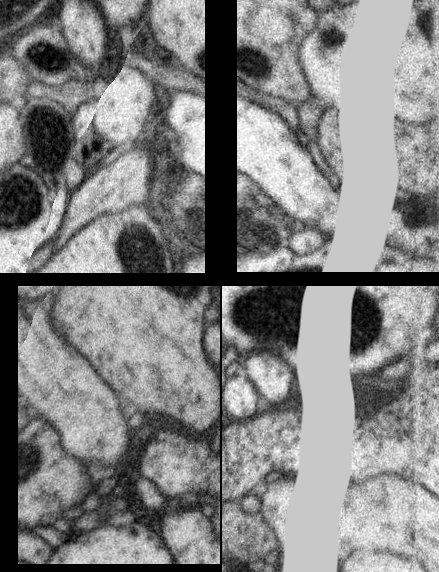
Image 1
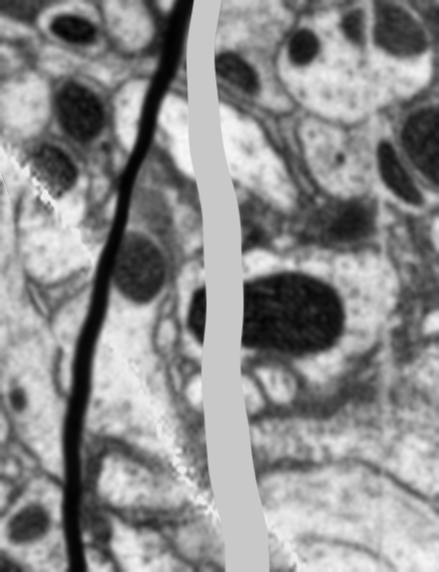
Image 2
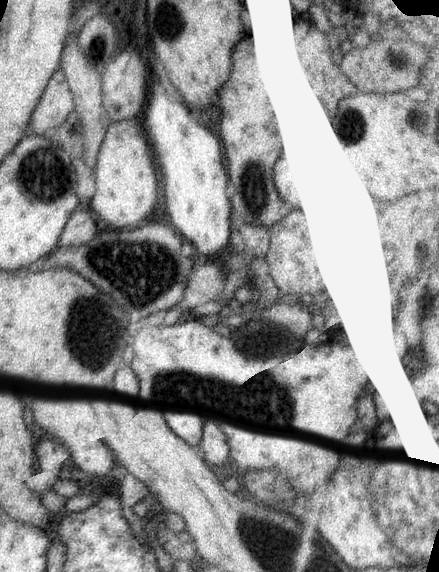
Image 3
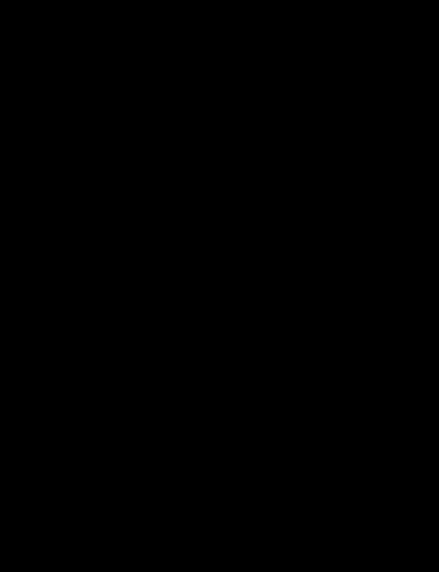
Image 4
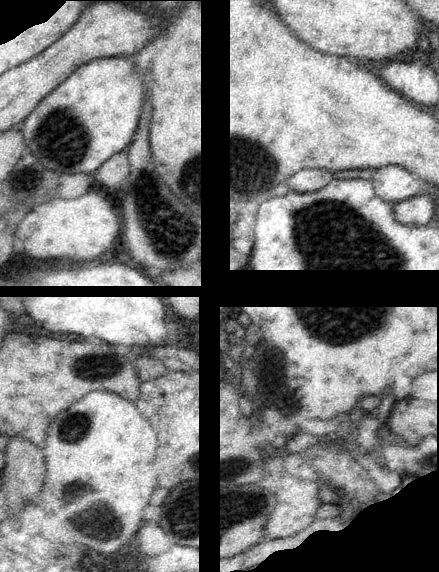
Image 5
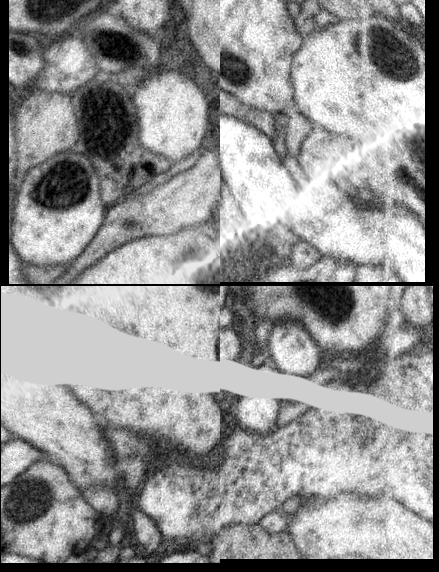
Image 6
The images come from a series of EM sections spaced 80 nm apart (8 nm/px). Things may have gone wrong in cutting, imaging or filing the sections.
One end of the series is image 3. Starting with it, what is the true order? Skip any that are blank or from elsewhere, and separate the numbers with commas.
3, 5, 2, 1, 6

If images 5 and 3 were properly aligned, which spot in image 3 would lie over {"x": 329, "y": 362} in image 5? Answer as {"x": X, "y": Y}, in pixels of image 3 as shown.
{"x": 313, "y": 382}

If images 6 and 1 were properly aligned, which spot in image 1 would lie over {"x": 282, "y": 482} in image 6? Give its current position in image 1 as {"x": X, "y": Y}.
{"x": 265, "y": 465}

